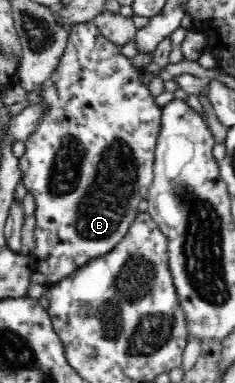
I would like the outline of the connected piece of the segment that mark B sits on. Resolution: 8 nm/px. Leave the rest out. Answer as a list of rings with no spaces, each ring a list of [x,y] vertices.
[[[93,22],[72,25],[68,31],[67,52],[63,52],[63,56],[59,58],[59,64],[57,64],[55,71],[35,89],[35,92],[39,92],[39,96],[41,96],[40,104],[44,104],[48,109],[41,115],[36,129],[24,142],[25,152],[18,158],[20,177],[25,188],[33,195],[36,205],[34,210],[36,246],[33,250],[35,260],[37,260],[35,268],[52,285],[73,274],[75,270],[81,268],[92,258],[107,254],[115,248],[123,236],[127,235],[129,227],[139,214],[139,203],[143,199],[147,199],[148,188],[154,179],[154,152],[161,128],[162,106],[155,103],[155,97],[151,95],[147,85],[141,81],[142,70],[135,68],[131,64],[131,60],[121,54],[122,48],[105,38]]]

